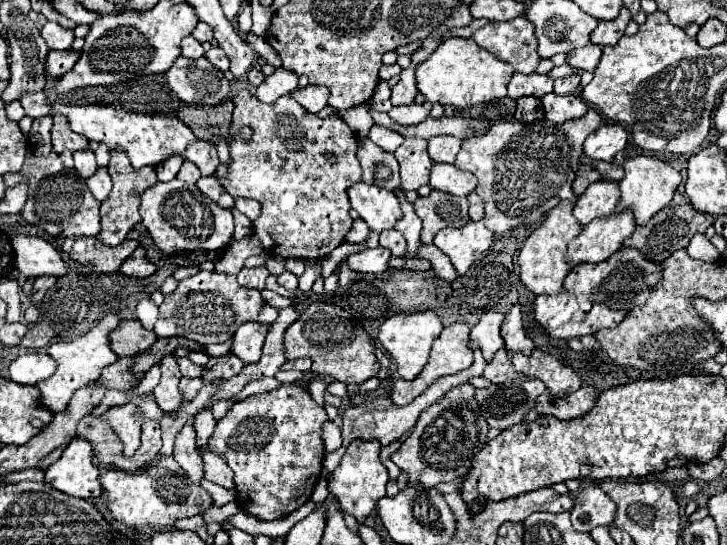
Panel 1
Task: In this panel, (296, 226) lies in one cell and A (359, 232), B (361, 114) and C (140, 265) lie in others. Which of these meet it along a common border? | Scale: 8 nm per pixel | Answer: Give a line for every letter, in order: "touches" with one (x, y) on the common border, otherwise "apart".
A: touches (349, 230)
B: touches (348, 126)
C: apart

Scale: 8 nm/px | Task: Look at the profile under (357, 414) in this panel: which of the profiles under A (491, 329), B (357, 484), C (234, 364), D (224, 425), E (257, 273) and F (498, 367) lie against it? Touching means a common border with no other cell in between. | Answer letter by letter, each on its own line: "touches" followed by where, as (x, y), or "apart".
A: touches (479, 347)
B: touches (349, 444)
C: apart
D: touches (322, 461)
E: apart
F: touches (483, 368)

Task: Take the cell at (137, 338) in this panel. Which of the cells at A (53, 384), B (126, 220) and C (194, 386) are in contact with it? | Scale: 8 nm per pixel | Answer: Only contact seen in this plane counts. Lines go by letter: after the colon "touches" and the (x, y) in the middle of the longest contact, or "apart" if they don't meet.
A: touches (109, 340)
B: apart
C: apart

